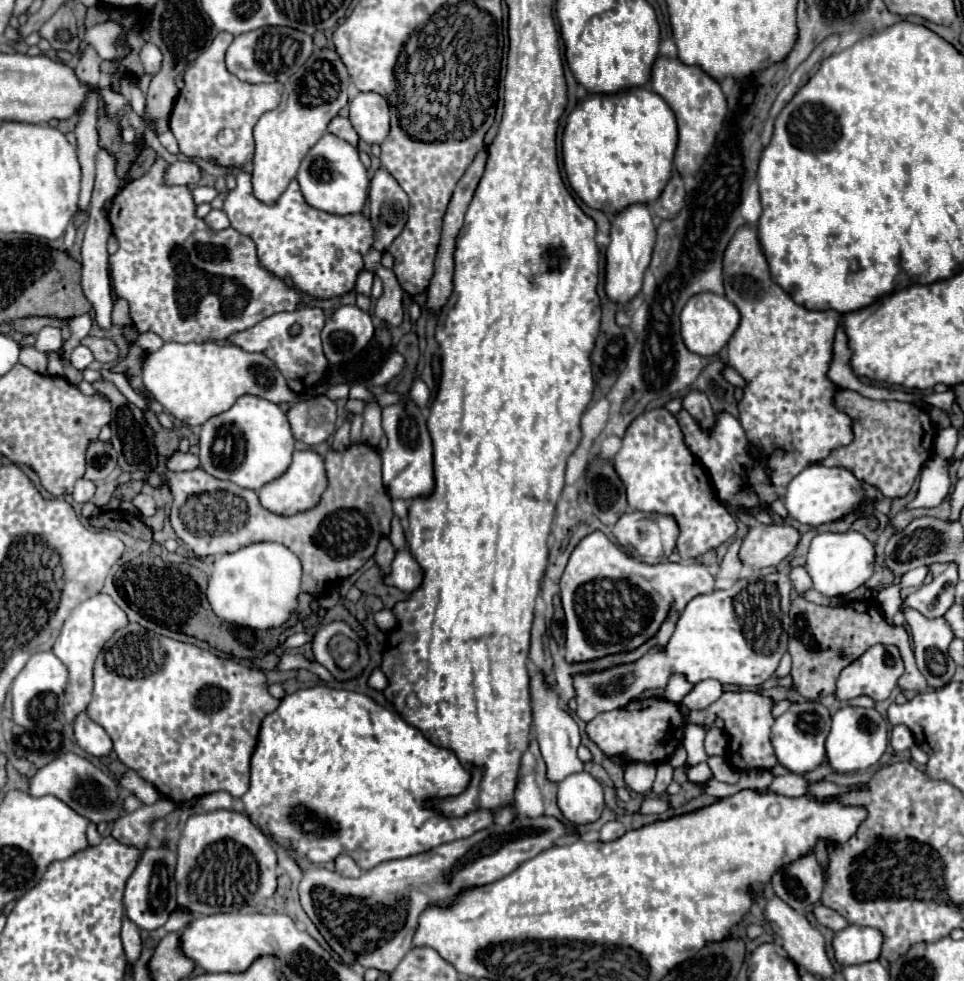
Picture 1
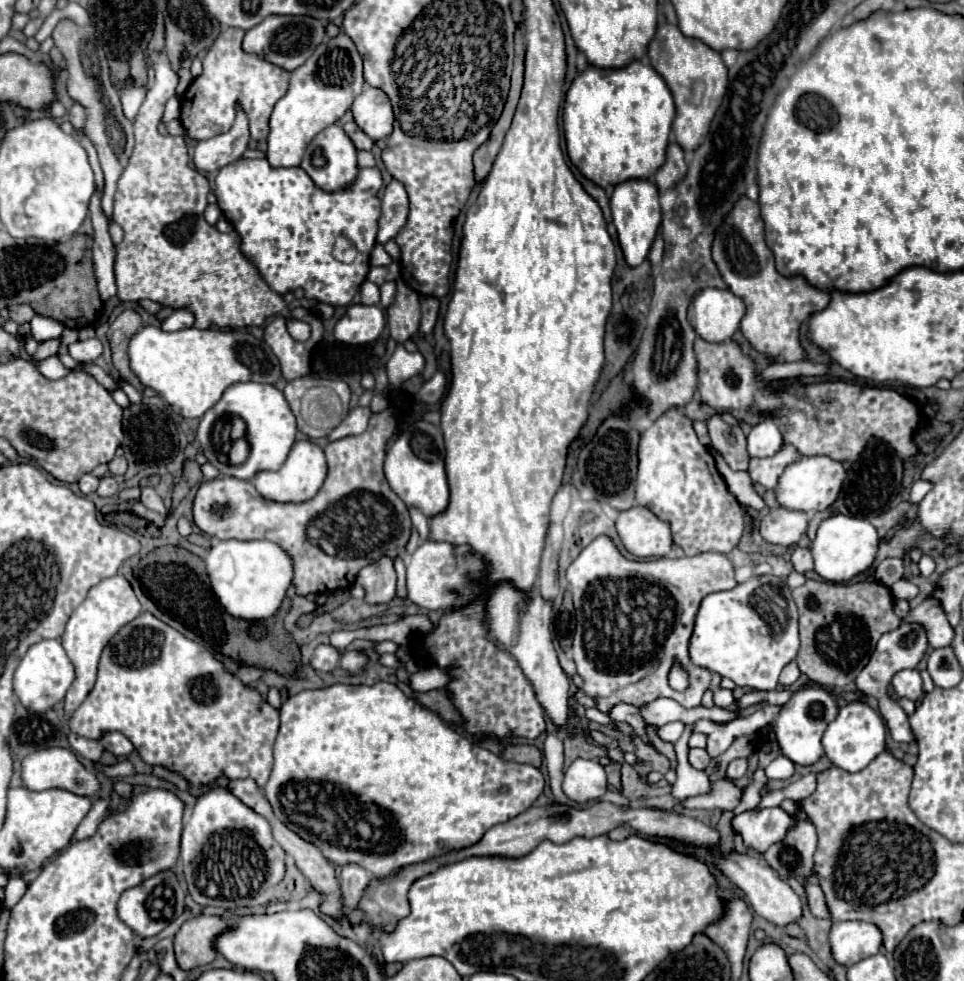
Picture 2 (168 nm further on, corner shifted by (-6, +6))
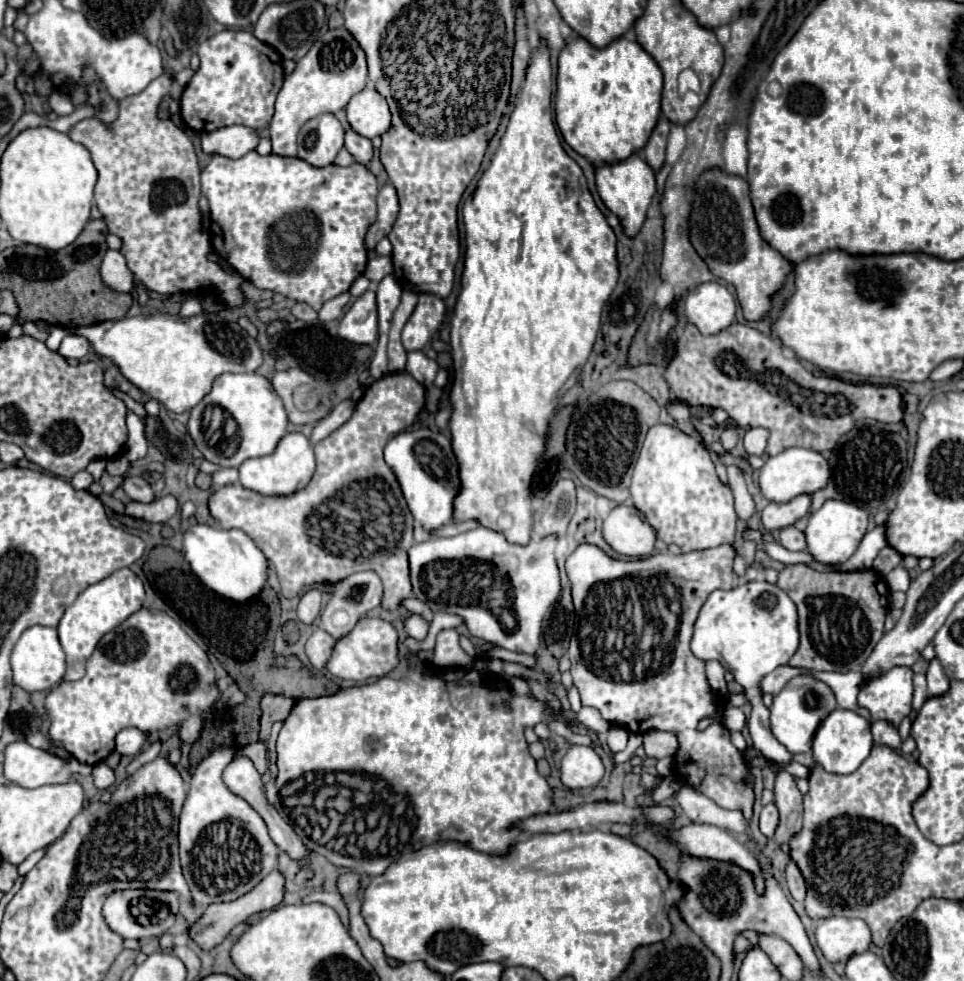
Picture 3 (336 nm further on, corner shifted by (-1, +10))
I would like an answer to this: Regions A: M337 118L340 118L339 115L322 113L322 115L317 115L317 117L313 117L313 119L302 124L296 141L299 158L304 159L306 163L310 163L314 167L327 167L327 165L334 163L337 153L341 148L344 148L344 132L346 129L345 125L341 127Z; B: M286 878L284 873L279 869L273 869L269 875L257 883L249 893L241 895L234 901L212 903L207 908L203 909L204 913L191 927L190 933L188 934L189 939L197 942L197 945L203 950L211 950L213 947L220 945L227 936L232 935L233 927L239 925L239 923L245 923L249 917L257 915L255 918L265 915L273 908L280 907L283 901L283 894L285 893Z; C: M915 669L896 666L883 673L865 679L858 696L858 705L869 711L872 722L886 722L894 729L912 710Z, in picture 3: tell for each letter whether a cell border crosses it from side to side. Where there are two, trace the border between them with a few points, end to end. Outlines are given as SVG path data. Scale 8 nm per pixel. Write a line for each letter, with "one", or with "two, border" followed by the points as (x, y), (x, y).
A: one
B: one
C: one

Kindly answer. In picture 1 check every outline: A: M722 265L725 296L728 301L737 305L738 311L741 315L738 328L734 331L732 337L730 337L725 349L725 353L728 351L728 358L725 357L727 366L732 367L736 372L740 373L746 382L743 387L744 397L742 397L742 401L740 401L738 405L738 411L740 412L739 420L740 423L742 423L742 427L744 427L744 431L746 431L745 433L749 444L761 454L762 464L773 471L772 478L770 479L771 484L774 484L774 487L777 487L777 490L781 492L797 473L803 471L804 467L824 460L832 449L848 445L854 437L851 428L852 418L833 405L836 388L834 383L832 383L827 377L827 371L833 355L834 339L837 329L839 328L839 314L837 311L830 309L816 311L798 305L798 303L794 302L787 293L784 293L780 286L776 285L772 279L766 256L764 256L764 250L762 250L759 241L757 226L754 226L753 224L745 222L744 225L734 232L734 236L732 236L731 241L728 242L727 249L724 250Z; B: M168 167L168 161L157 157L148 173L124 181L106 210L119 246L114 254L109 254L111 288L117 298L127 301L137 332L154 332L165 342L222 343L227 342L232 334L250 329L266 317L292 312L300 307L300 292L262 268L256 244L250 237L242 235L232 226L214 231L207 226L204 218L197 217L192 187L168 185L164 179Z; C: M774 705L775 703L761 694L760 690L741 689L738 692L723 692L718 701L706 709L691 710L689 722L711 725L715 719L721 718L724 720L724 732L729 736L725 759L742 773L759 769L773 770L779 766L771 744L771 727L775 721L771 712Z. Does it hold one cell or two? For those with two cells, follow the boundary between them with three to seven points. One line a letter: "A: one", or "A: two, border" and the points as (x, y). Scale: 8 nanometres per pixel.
A: one
B: one
C: one

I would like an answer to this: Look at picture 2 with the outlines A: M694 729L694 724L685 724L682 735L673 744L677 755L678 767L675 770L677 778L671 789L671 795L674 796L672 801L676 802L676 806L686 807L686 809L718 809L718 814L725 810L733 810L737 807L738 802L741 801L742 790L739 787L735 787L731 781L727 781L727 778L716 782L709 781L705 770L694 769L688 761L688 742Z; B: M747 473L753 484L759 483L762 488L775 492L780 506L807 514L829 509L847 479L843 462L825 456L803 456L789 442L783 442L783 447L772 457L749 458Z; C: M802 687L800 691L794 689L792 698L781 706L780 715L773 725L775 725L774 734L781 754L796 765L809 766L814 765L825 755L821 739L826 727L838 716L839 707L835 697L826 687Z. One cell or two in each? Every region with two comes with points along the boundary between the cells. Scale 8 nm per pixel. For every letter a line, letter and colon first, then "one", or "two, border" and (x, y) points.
A: two, border (712, 782), (711, 789), (706, 794), (688, 796), (676, 802)
B: two, border (802, 455), (781, 473), (775, 492)
C: one

